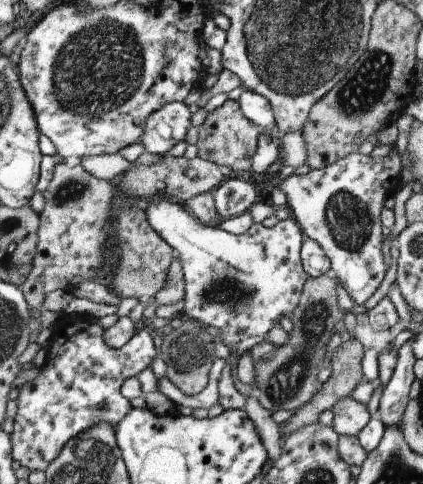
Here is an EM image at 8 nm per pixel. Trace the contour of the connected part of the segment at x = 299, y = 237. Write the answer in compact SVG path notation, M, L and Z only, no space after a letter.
M157 196L149 201L147 205L144 205L144 207L148 215L149 223L152 224L152 228L161 236L161 238L174 247L177 256L181 258L181 264L183 264L186 280L186 296L182 303L182 313L189 319L201 322L203 326L219 329L219 332L221 332L220 336L222 337L222 343L228 348L235 348L235 356L231 355L231 357L236 357L236 364L232 367L232 375L234 375L234 369L237 368L238 360L242 354L251 356L251 348L260 342L265 342L264 340L267 336L267 332L274 326L277 326L277 324L281 322L283 316L291 319L293 313L300 305L305 284L310 280L308 271L305 270L304 263L302 262L302 250L307 238L304 231L301 229L300 224L290 215L288 219L278 222L272 228L266 228L263 224L254 222L244 234L239 234L237 236L221 230L221 228L216 228L216 226L204 224L195 214L193 214L185 203L173 200L171 197Z

